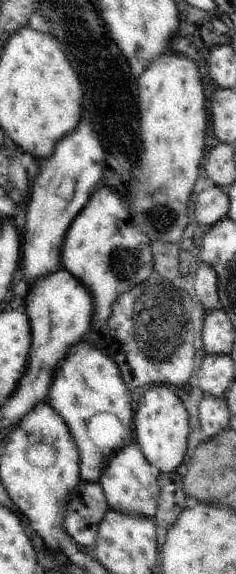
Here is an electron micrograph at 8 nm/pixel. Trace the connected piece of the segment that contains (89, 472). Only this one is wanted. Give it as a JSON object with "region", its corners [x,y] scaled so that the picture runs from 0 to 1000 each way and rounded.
{"region":[[[343,592],[318,599],[292,617],[267,624],[250,641],[233,645],[208,672],[208,704],[258,721],[258,728],[292,739],[292,753],[318,763],[335,784],[335,819],[343,838],[419,841],[436,819],[453,815],[470,794],[487,794],[517,780],[411,780],[411,774],[377,763],[377,735],[403,721],[479,721],[521,742],[538,742],[538,763],[555,760],[555,732],[568,732],[568,714],[555,707],[555,681],[530,674],[504,638],[445,613],[394,606],[377,596]]]}

